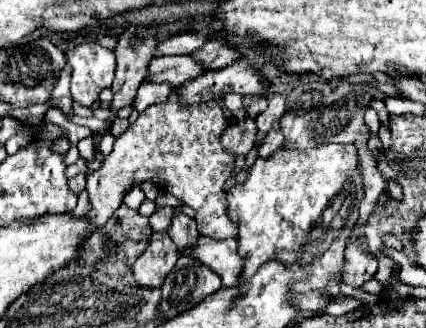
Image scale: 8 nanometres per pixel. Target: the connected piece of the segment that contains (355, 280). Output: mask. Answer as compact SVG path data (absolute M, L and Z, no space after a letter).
M356 238L346 246L344 258L346 258L344 274L342 274L344 284L352 288L362 288L368 280L374 278L378 270L378 260L360 250L360 238Z

